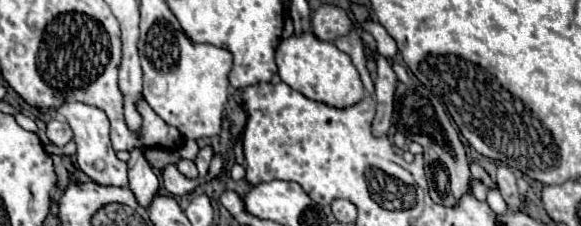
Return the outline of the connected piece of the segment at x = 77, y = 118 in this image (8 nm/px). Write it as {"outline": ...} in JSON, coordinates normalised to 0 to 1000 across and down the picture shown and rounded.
{"outline":[[[136,447],[108,456],[98,482],[98,500],[108,509],[112,535],[119,544],[119,562],[126,571],[126,624],[133,633],[133,721],[136,721],[139,757],[150,765],[170,819],[215,827],[219,819],[219,721],[205,712],[198,668],[191,659],[188,527],[184,527],[184,509],[174,482],[157,473],[150,456],[136,456]]]}

